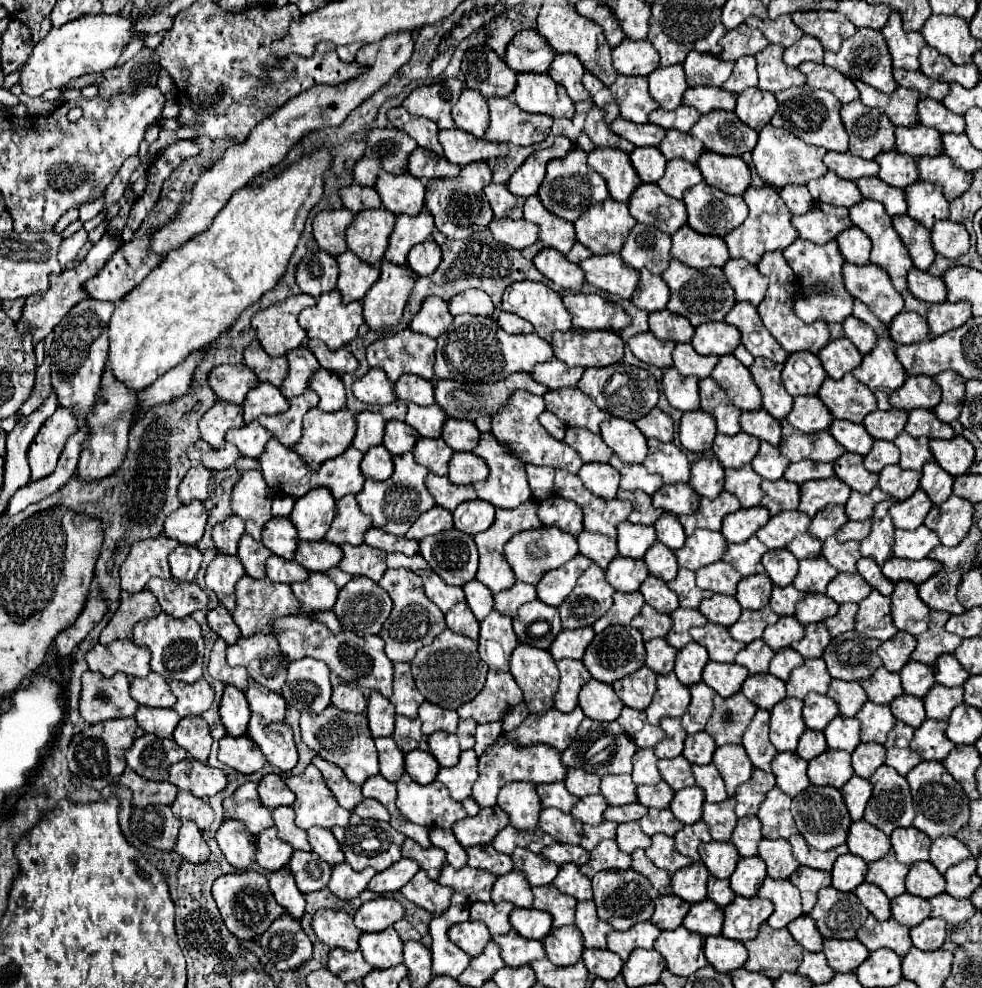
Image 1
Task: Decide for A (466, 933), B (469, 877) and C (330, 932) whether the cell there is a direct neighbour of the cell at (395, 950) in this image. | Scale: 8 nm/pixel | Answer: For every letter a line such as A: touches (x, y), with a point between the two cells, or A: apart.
A: apart
B: apart
C: touches (358, 940)

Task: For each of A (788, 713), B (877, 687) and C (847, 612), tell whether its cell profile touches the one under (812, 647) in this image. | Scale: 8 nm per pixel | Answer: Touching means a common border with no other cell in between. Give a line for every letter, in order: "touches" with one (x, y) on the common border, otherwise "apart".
A: apart
B: apart
C: touches (827, 629)

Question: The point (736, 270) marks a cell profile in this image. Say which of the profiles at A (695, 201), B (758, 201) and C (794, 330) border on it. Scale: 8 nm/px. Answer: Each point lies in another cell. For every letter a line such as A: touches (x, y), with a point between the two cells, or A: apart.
A: apart
B: touches (744, 259)
C: touches (768, 282)

